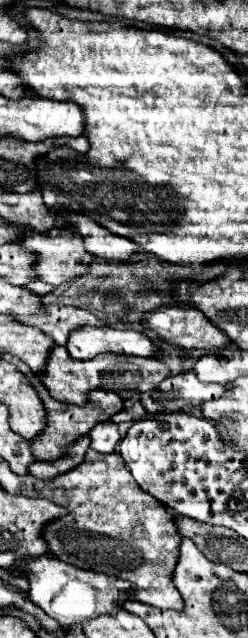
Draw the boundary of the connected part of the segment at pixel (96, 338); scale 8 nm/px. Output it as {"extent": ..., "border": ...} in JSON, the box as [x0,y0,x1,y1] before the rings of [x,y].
{"extent":[67,325,155,359],"border":[[[83,325],[69,333],[67,351],[73,359],[93,359],[99,353],[125,353],[153,357],[155,345],[139,331],[119,331],[111,327]]]}

